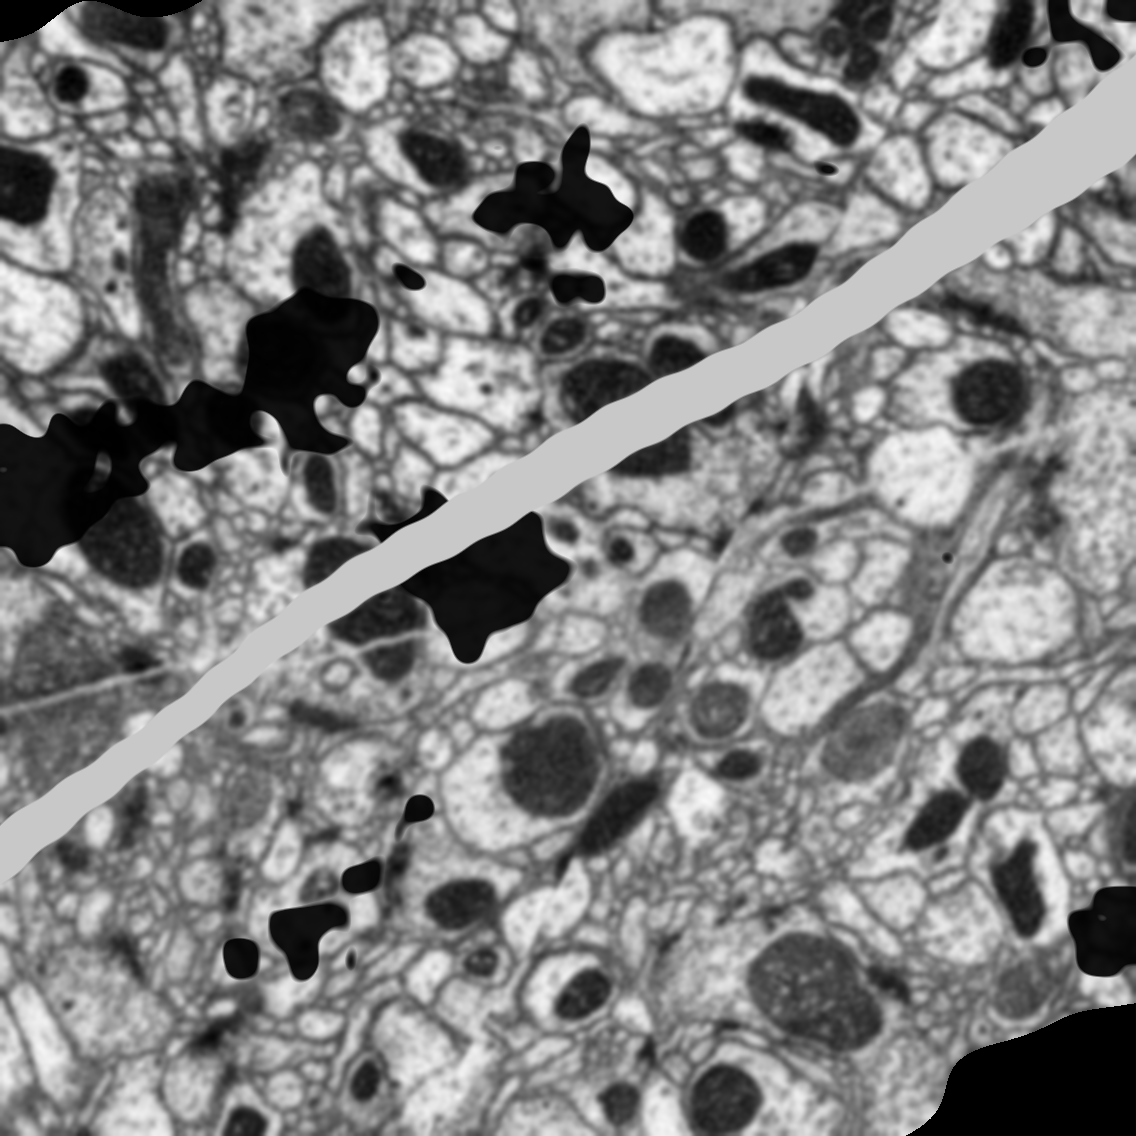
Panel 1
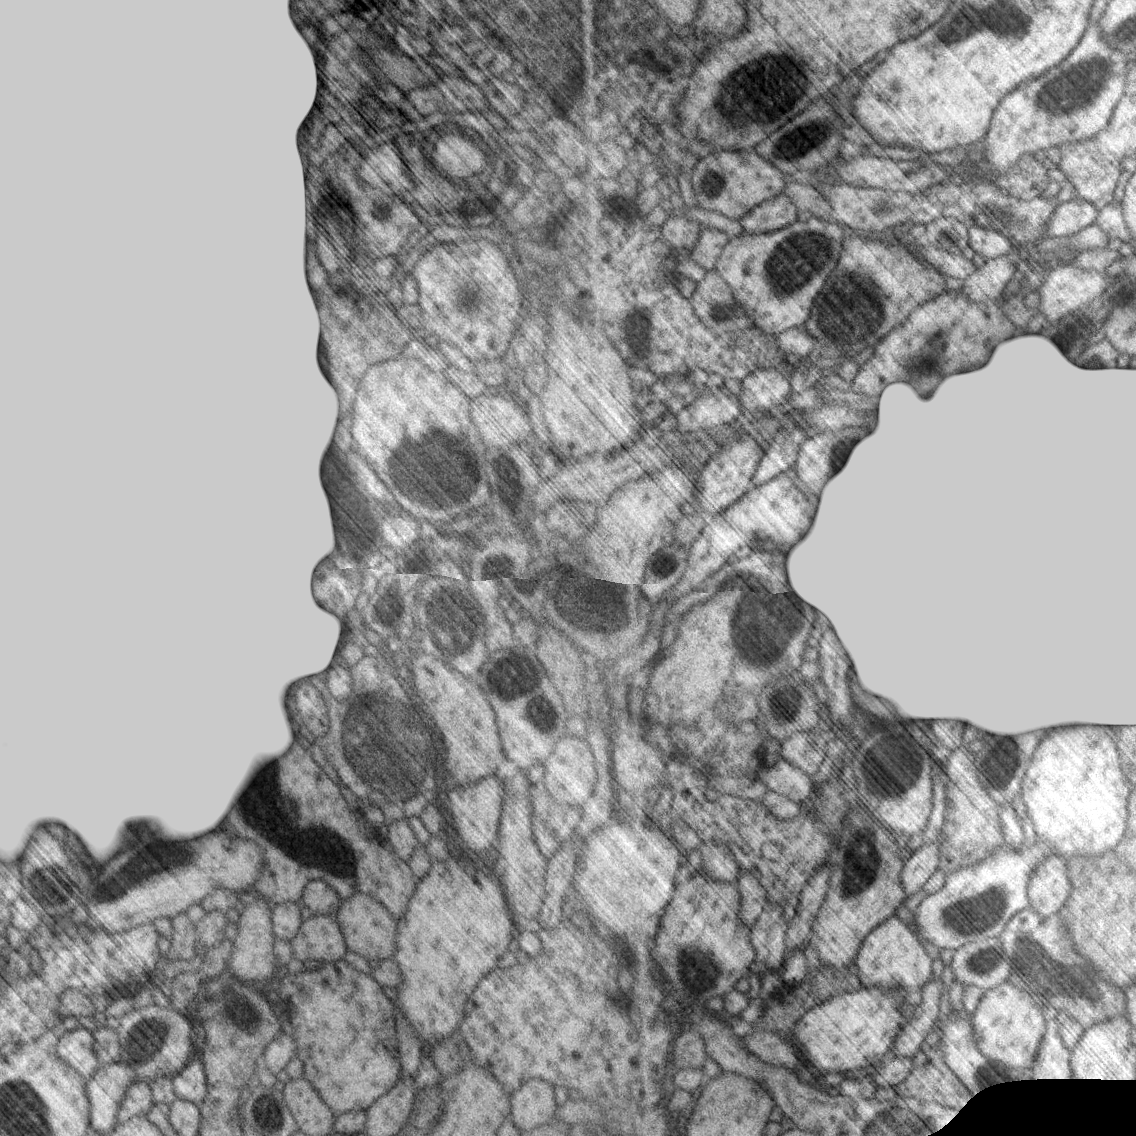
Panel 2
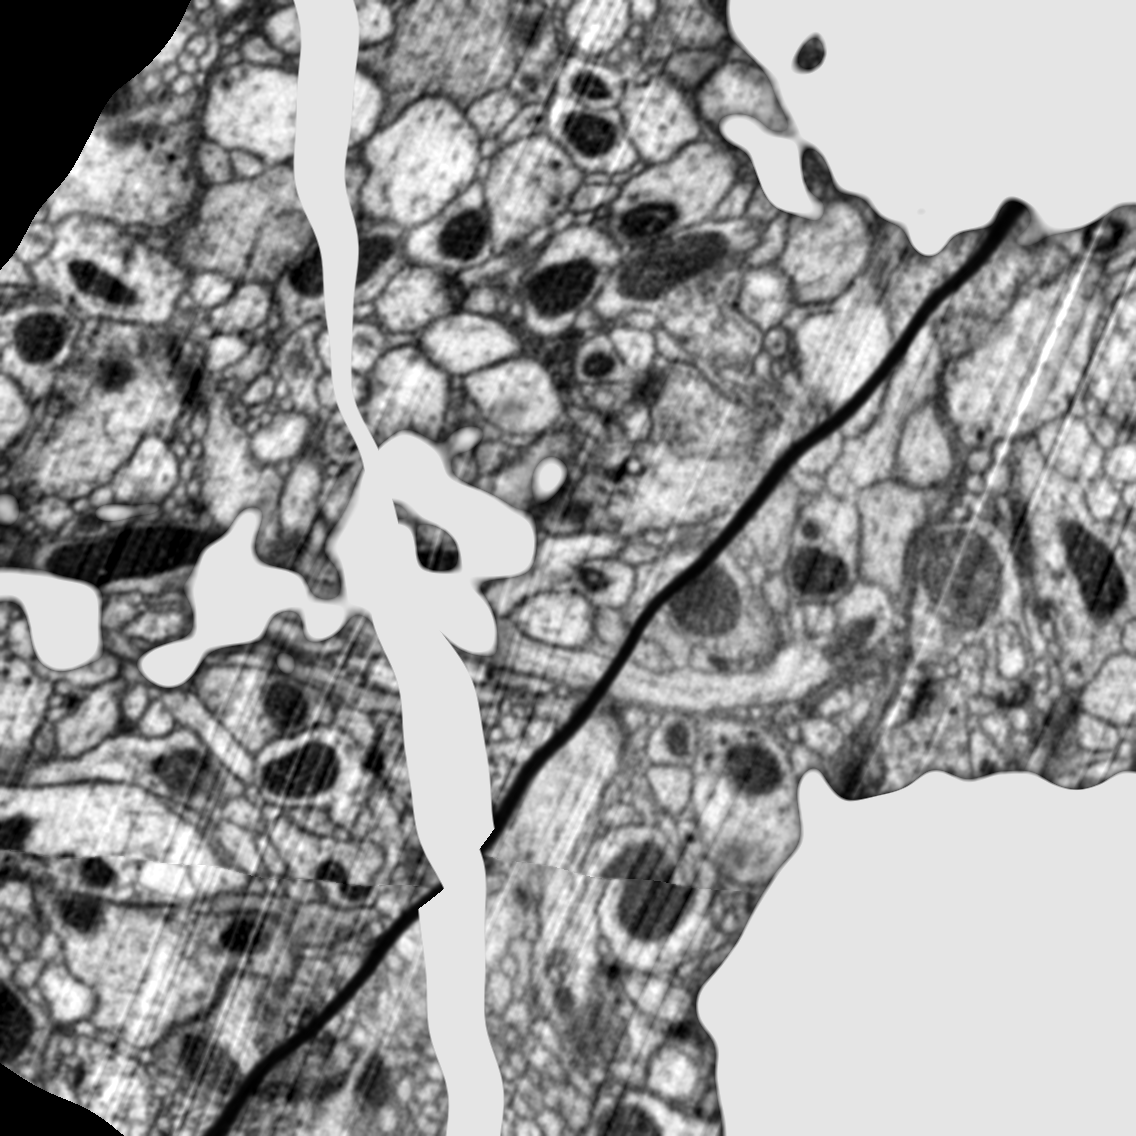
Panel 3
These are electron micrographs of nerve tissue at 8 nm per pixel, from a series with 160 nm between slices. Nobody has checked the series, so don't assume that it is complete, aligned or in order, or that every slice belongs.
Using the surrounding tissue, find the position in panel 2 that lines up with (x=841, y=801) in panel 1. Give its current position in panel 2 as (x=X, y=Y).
(x=342, y=706)

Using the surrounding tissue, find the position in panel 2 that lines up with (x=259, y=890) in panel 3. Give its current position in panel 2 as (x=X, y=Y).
(x=798, y=133)

